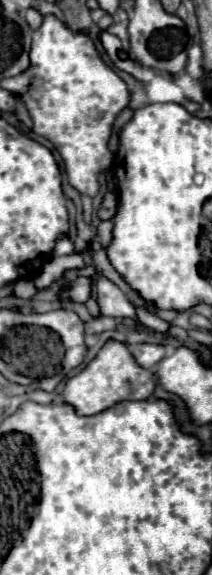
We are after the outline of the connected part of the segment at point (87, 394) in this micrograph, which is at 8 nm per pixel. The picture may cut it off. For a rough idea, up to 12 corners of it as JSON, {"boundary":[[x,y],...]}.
{"boundary":[[108,340],[62,390],[78,416],[150,400],[154,372]]}

